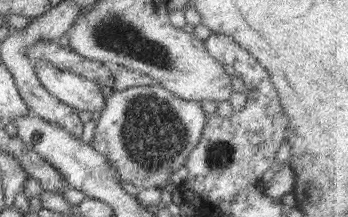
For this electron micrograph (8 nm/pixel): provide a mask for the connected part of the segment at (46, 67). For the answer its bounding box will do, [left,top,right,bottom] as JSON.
[33,62,105,113]

